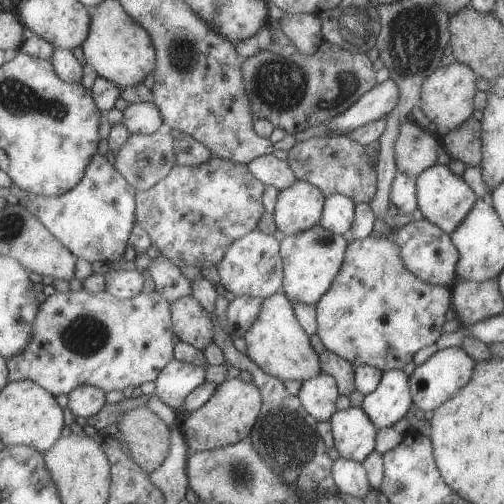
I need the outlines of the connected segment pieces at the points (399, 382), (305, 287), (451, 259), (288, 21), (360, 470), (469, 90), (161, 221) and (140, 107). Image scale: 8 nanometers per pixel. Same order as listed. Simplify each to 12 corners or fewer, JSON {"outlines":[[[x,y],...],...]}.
{"outlines":[[[386,370],[362,409],[377,430],[414,406],[409,377]],[[320,224],[280,243],[292,304],[317,305],[348,244]],[[425,217],[396,229],[404,266],[428,284],[453,287],[459,253]],[[315,14],[284,15],[282,32],[298,51],[313,55],[323,43]],[[333,462],[339,493],[363,499],[371,486],[364,466]],[[458,61],[424,81],[419,107],[438,129],[454,131],[474,114],[479,91]],[[213,157],[136,194],[178,269],[218,267],[257,229],[266,186]],[[153,102],[128,105],[122,122],[130,134],[164,128]]]}

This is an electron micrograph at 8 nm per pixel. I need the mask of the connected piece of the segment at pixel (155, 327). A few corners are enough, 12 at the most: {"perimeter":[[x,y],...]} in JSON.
{"perimeter":[[157,291],[40,303],[9,381],[50,395],[156,381],[174,359]]}

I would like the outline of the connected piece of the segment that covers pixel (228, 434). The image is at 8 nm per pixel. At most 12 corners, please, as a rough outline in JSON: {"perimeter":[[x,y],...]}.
{"perimeter":[[234,378],[182,422],[189,453],[247,440],[260,390]]}

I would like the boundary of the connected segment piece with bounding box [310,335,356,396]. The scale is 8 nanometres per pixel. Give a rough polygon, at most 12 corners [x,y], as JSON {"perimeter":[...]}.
{"perimeter":[[317,335],[310,342],[321,373],[336,380],[341,395],[356,390],[354,366],[327,350]]}

